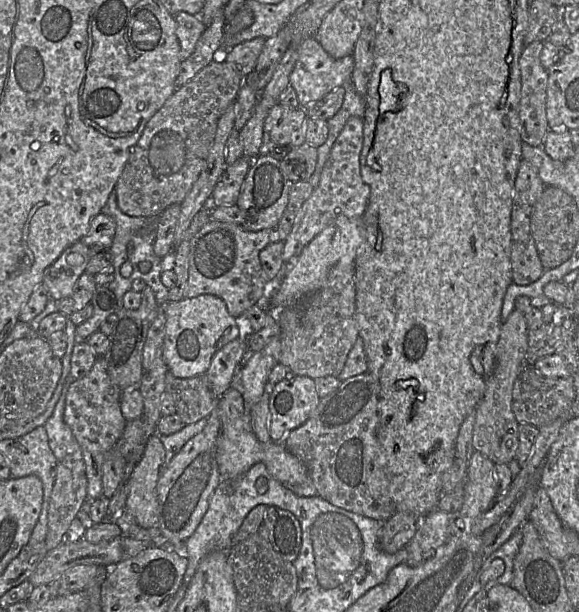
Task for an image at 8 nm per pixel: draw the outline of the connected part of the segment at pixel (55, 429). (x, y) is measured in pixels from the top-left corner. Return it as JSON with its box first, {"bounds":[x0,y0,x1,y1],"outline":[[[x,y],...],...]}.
{"bounds":[44,394,78,461],"outline":[[[61,394],[52,415],[44,425],[50,449],[58,461],[68,454],[69,448],[78,443],[71,428],[64,422],[65,400],[66,394]]]}

